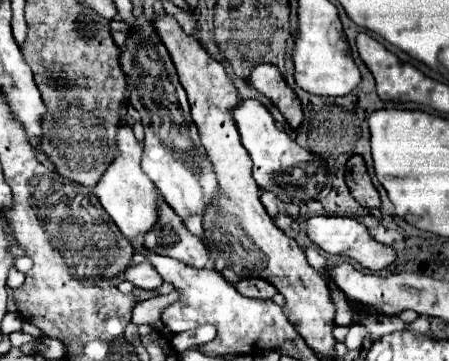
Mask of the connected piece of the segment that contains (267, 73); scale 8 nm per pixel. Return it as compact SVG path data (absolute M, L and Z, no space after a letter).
M263 63L253 67L249 83L263 93L285 117L285 123L289 129L297 129L303 121L303 111L299 105L299 99L293 95L293 91L287 87L285 79L281 77L279 69L275 65Z

